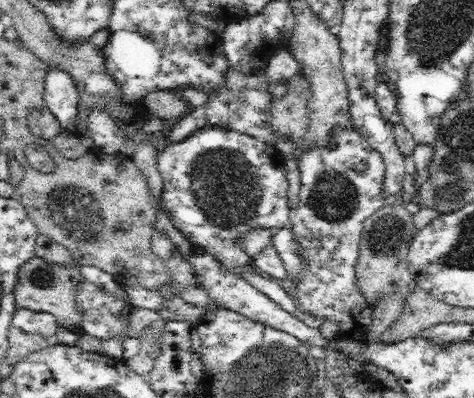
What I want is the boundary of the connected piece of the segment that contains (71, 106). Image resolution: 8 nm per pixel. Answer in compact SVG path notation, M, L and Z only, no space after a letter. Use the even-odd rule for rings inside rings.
M47 68L44 84L44 104L60 122L61 133L77 133L79 93L70 74L64 70Z

